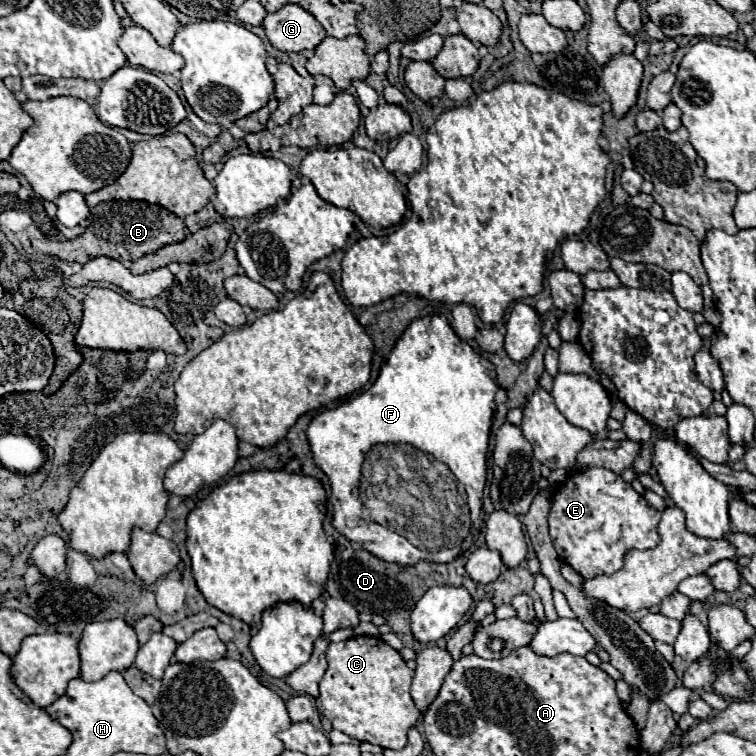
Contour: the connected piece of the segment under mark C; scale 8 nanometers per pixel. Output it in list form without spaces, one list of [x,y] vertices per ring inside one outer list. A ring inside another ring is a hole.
[[[352,636],[344,642],[332,642],[326,660],[328,670],[320,680],[318,704],[322,714],[332,722],[332,728],[358,742],[402,750],[408,728],[422,716],[410,696],[414,670],[406,666],[390,644],[374,636]]]

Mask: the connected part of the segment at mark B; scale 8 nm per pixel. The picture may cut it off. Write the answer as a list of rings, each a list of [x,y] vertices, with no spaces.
[[[110,200],[100,202],[90,210],[90,222],[82,236],[66,242],[56,242],[50,238],[32,240],[32,248],[40,250],[42,254],[52,254],[68,262],[80,262],[86,264],[88,260],[96,256],[110,256],[114,260],[138,260],[144,254],[156,252],[158,248],[166,244],[174,244],[186,238],[186,226],[184,220],[176,214],[168,212],[162,206],[148,204],[148,202],[132,202],[132,200]]]

